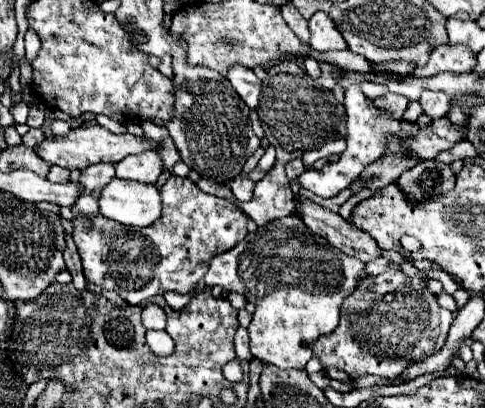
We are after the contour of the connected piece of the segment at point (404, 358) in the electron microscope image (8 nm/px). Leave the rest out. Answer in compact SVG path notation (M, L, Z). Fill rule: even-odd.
M388 269L378 277L366 277L358 283L356 291L342 303L336 331L320 337L312 351L324 369L334 367L350 377L378 375L396 379L410 365L438 353L446 343L452 323L454 313L436 303L436 297L424 287L422 279Z

